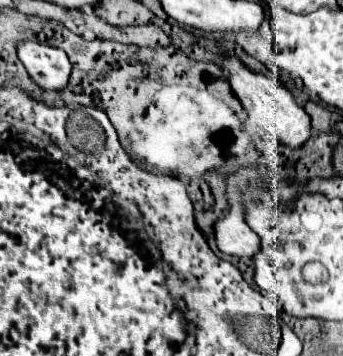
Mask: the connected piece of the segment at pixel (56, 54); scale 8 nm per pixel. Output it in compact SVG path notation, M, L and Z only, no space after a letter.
M20 42L18 58L24 64L30 78L42 90L64 90L70 80L72 64L64 50L52 48L40 42Z

